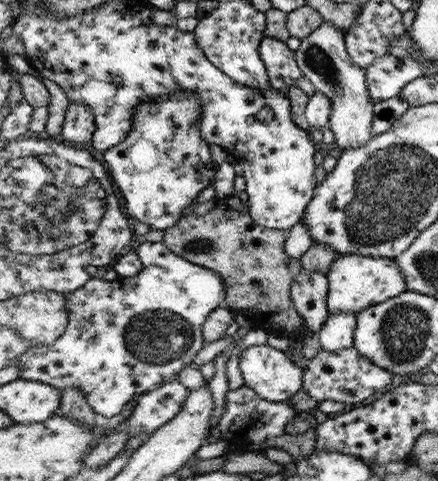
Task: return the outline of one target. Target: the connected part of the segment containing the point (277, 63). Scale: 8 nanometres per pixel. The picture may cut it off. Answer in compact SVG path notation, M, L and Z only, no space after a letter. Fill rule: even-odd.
M267 35L261 41L260 54L273 89L286 91L302 76L295 61L295 51L290 50L286 42Z

